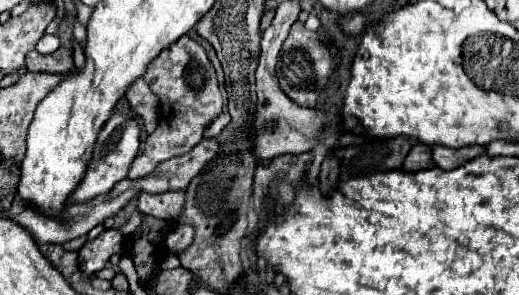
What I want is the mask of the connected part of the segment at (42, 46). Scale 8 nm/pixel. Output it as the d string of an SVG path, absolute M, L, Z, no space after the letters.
M45 34L45 36L37 42L37 46L35 46L35 50L41 52L41 54L53 54L57 48L59 48L59 38L53 36L53 34Z

